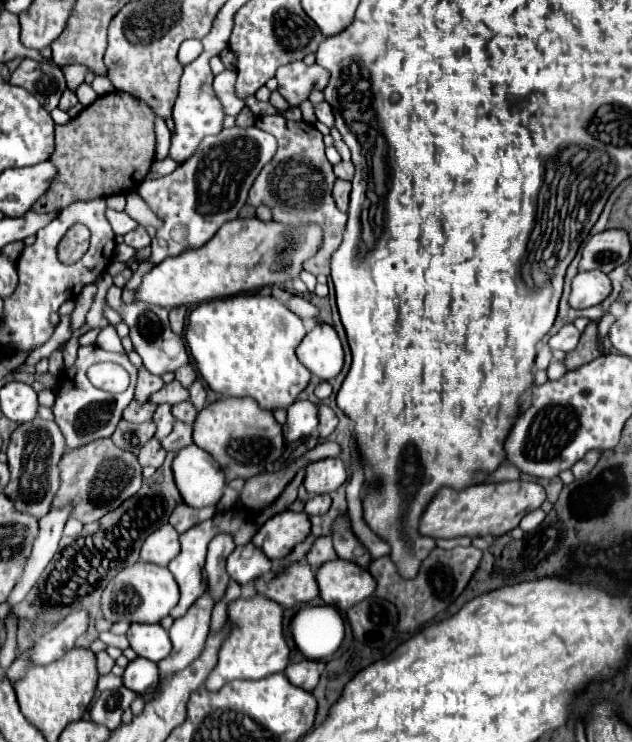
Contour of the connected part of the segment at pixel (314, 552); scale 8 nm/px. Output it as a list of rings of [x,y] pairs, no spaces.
[[[320,537],[316,541],[316,545],[310,549],[310,553],[306,555],[306,561],[310,563],[310,567],[316,571],[320,565],[324,565],[326,561],[334,561],[338,559],[336,557],[336,551],[332,549],[332,539],[330,537]]]

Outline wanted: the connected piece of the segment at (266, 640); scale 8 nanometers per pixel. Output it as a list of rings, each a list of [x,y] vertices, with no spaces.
[[[254,595],[250,599],[236,599],[228,605],[228,617],[236,623],[230,637],[220,647],[218,665],[206,679],[206,689],[218,691],[226,683],[234,679],[262,679],[266,675],[284,671],[290,657],[290,647],[284,639],[284,611],[276,601],[268,601],[266,597]]]

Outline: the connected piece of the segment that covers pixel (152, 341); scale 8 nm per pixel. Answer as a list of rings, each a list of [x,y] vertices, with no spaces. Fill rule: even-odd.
[[[112,285],[108,291],[106,291],[106,305],[110,305],[112,309],[116,309],[124,323],[130,327],[130,339],[132,339],[132,345],[134,345],[134,351],[142,357],[144,361],[144,367],[154,373],[154,375],[164,375],[168,371],[176,371],[180,369],[182,365],[186,365],[190,359],[188,359],[188,353],[186,353],[186,345],[182,343],[182,339],[178,335],[172,333],[170,329],[170,323],[168,323],[168,309],[162,309],[162,307],[156,307],[156,305],[144,305],[144,303],[132,303],[132,305],[126,305],[122,307],[122,301],[120,301],[120,289],[116,285]]]

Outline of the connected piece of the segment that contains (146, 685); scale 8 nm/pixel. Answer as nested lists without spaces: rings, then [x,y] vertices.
[[[136,657],[134,661],[130,661],[126,665],[122,681],[130,691],[134,691],[138,695],[144,695],[144,693],[148,693],[150,689],[156,687],[158,667],[156,667],[156,663],[148,661],[144,657]]]

